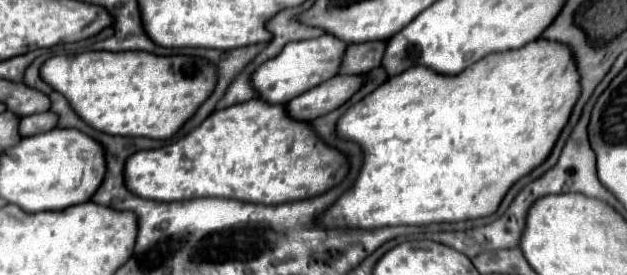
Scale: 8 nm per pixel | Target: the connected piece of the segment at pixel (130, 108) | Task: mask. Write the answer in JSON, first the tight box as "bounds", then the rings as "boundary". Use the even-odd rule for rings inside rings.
{"bounds":[41,51,219,139],"boundary":[[[87,51],[79,55],[55,55],[41,67],[41,77],[73,105],[77,115],[109,135],[133,135],[151,139],[171,139],[209,99],[219,73],[215,63],[189,55],[153,55],[145,51]]]}

